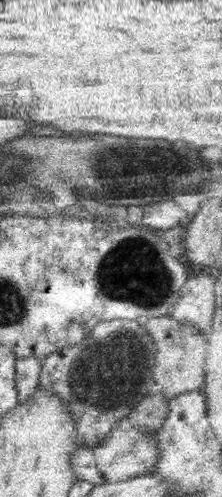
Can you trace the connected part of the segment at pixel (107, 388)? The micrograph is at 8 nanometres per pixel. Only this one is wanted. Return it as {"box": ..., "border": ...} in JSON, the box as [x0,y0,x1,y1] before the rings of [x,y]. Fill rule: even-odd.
{"box":[37,320,160,448],"border":[[[144,320],[100,322],[82,342],[47,355],[37,389],[54,391],[70,405],[80,447],[98,448],[122,418],[127,417],[144,398],[157,392],[151,370],[160,363],[156,357],[158,352]]]}

